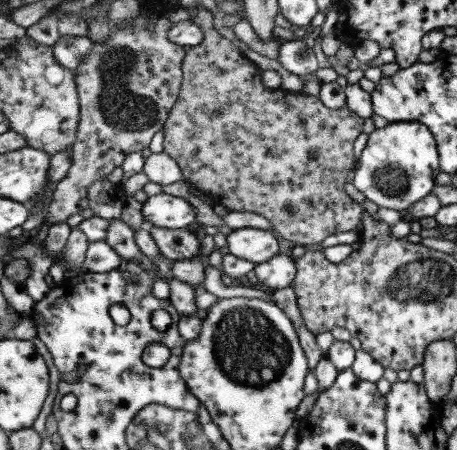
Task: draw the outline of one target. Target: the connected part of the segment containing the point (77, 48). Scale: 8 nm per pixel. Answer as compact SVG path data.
M89 36L61 37L53 47L55 58L76 75L78 66L89 56L94 44Z

